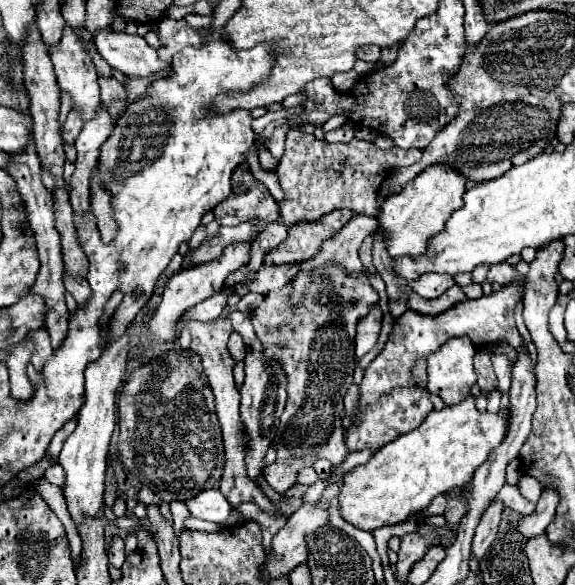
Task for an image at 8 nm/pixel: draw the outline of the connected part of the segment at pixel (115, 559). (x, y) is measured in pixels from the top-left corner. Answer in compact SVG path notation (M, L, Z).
M113 538L111 540L111 546L107 550L107 556L109 556L109 564L115 566L115 568L121 568L123 562L125 562L125 552L123 552L123 540L121 538Z

